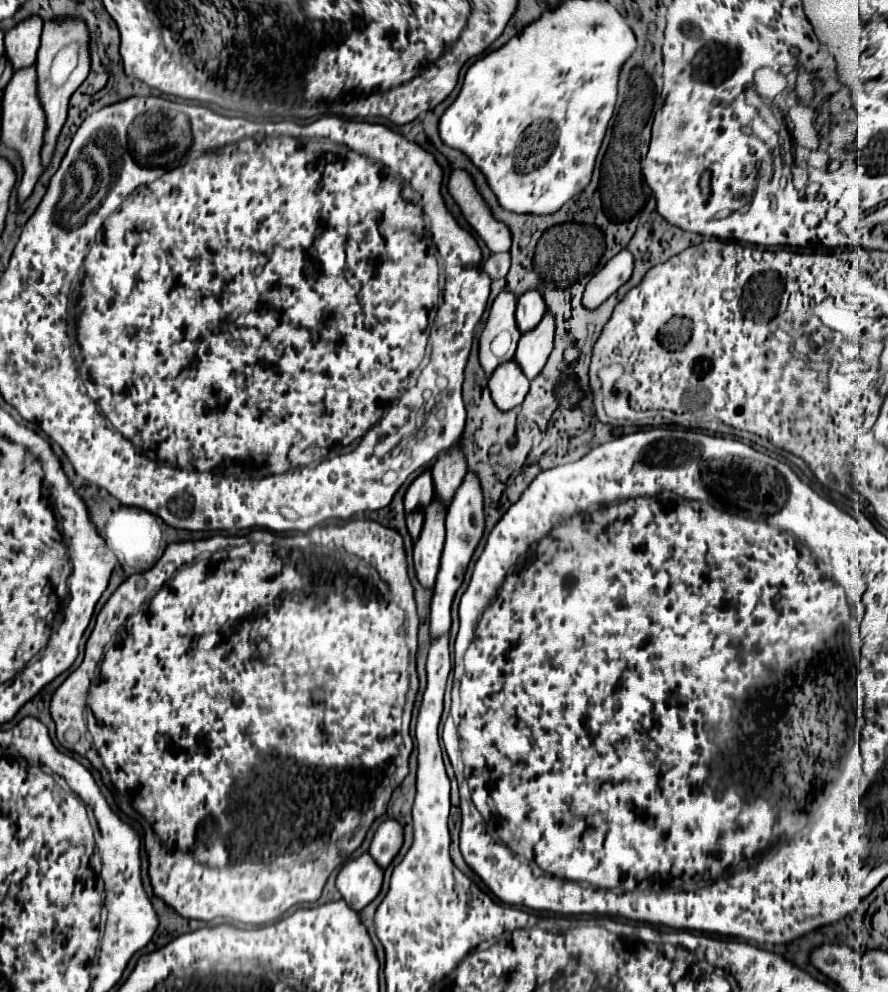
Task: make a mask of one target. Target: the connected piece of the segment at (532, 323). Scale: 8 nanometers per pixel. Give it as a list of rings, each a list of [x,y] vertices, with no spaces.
[[[526,292],[524,296],[520,296],[518,308],[516,308],[516,324],[518,324],[520,332],[526,334],[532,328],[536,328],[536,324],[540,324],[540,320],[542,320],[544,312],[546,312],[546,306],[544,306],[540,292]]]

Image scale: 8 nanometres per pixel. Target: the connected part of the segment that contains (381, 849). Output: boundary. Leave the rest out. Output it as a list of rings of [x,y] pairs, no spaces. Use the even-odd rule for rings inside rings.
[[[384,820],[372,838],[368,854],[376,860],[380,868],[386,868],[400,848],[402,848],[402,826],[396,820]]]

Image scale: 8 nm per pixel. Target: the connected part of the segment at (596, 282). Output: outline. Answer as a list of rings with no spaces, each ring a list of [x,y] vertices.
[[[628,248],[620,250],[600,272],[592,276],[592,280],[586,286],[584,292],[584,306],[596,308],[600,306],[608,296],[612,296],[622,284],[628,282],[634,268],[634,256]]]

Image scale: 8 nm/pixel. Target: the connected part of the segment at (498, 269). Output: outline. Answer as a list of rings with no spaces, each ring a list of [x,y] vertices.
[[[504,252],[504,254],[496,254],[496,256],[490,256],[490,260],[484,264],[484,272],[492,278],[492,280],[500,280],[508,274],[510,270],[510,254]]]

